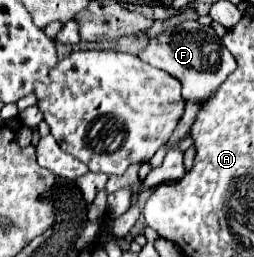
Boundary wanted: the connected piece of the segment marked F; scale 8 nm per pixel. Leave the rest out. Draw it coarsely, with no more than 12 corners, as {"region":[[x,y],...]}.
{"region":[[186,20],[138,56],[206,102],[236,70],[214,28]]}

